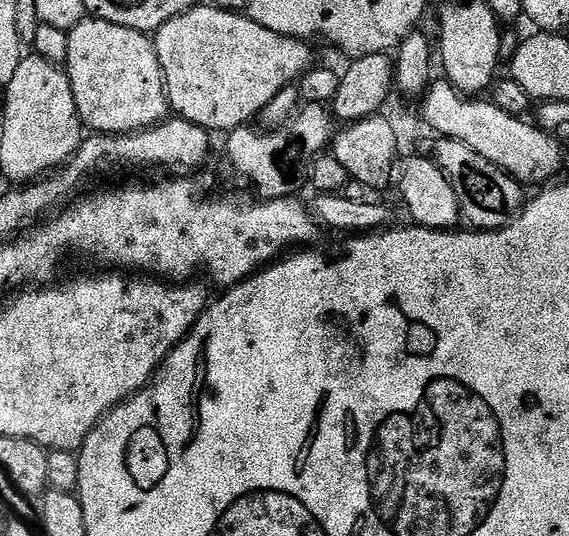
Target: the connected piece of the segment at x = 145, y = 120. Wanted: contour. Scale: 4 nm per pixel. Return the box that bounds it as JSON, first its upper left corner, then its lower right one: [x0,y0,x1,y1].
[67,16,168,134]

